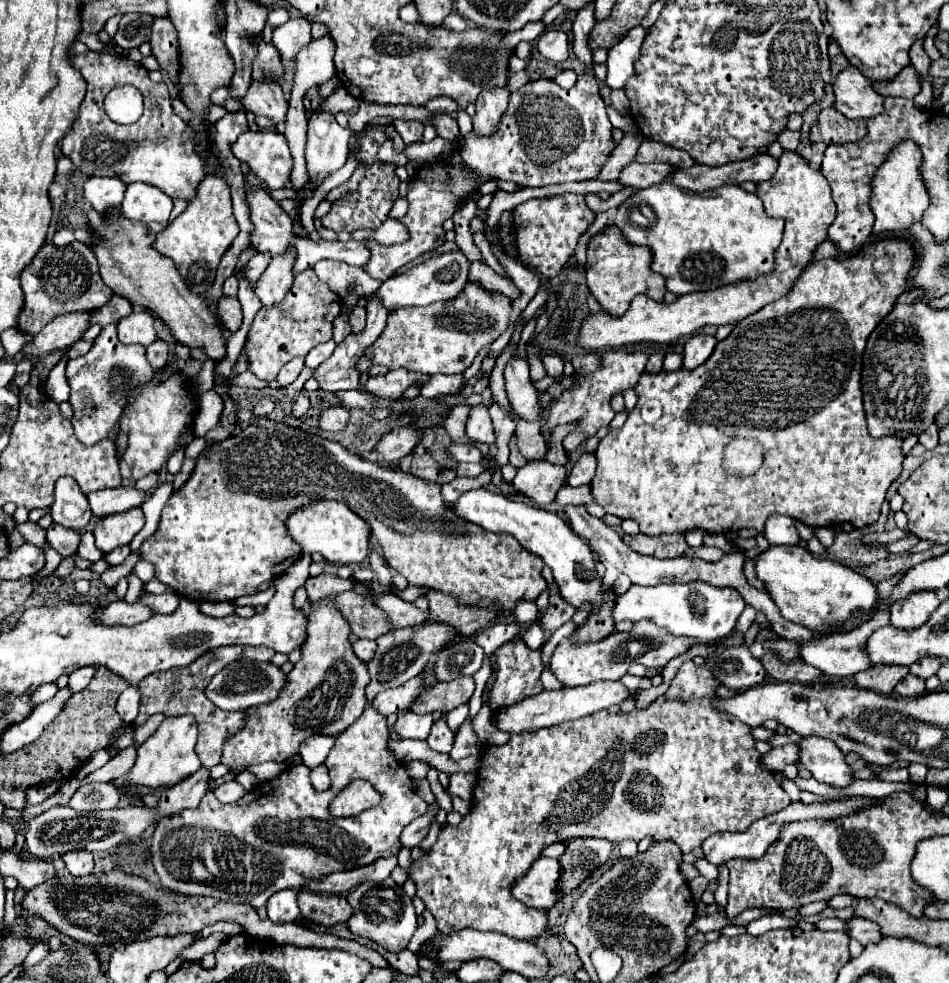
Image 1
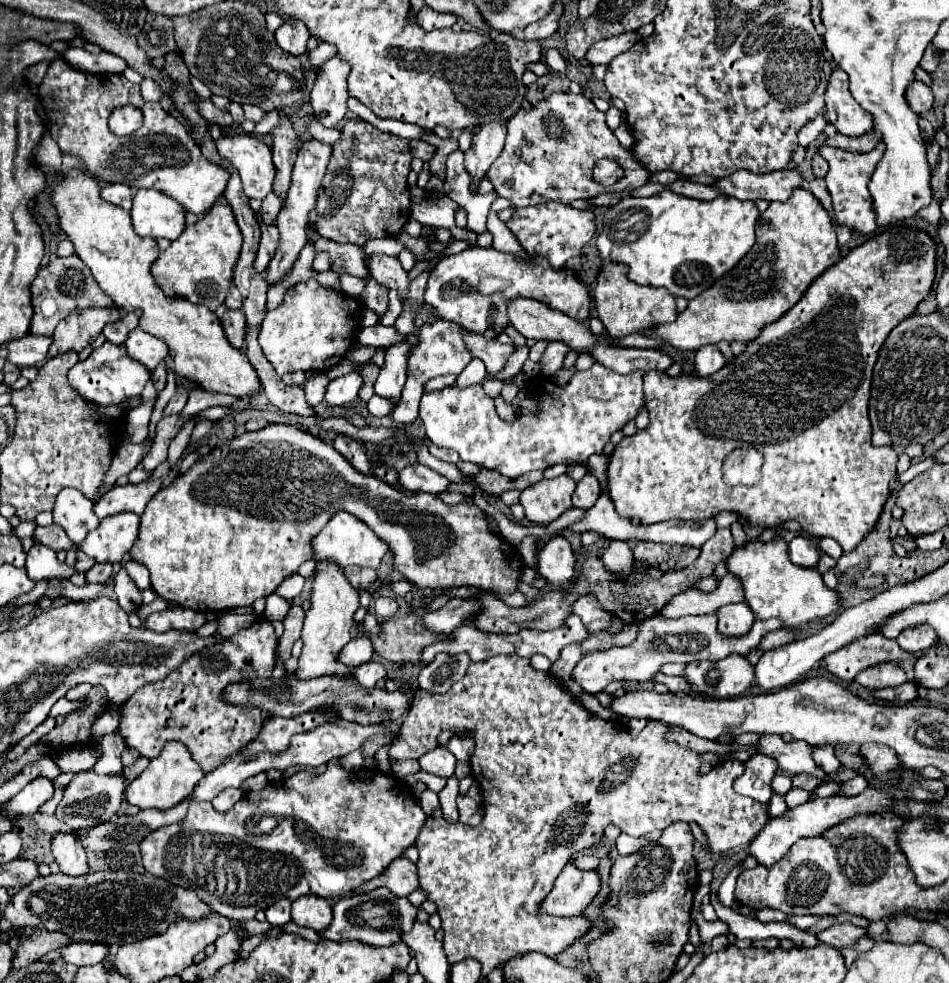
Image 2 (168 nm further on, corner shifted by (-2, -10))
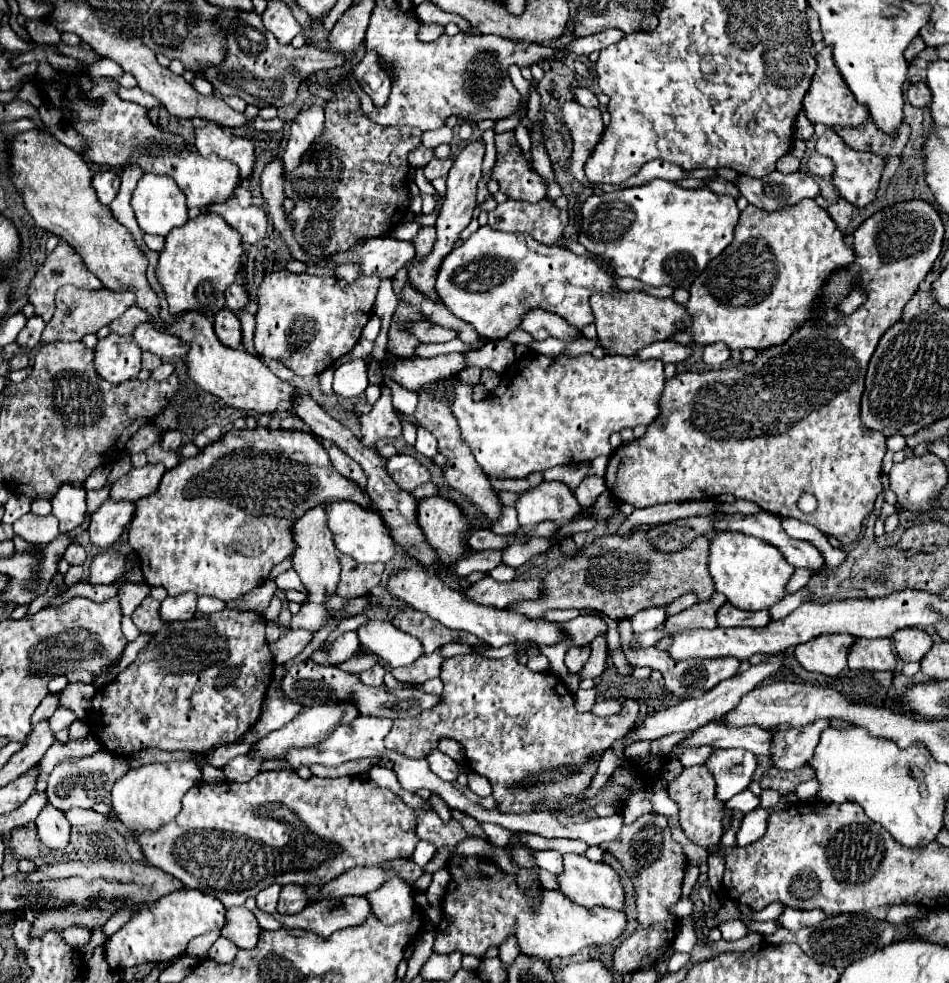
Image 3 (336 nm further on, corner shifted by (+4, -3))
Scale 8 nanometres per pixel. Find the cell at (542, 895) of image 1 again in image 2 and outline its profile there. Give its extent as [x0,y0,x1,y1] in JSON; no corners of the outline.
[540,864,600,916]

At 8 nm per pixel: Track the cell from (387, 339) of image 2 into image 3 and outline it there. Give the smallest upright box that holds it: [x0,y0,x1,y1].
[410,321,456,343]

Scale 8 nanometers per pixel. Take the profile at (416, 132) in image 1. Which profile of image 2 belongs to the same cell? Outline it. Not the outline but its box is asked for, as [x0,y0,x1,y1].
[410,140,434,160]

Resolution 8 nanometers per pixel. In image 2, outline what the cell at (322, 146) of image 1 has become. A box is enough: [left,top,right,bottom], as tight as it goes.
[310,56,350,128]

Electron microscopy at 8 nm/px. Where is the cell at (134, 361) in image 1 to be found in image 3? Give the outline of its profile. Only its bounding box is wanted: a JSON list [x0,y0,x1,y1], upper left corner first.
[96,333,140,383]

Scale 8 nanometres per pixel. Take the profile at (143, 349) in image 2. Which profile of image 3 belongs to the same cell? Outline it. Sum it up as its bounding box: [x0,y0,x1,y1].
[134,323,188,359]

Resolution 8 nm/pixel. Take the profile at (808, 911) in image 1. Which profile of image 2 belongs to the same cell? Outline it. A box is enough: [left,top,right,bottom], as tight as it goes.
[755,908,787,923]

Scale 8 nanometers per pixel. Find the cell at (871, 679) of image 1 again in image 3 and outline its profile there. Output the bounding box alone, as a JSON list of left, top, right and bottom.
[848,637,896,671]

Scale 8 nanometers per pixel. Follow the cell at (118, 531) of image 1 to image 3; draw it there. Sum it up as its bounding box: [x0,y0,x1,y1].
[88,499,136,549]

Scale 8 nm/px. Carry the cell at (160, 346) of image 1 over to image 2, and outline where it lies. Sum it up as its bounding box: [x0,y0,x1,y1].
[152,362,166,392]

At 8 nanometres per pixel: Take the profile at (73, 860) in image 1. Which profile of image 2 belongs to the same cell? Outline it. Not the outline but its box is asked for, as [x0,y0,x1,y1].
[52,832,88,876]

